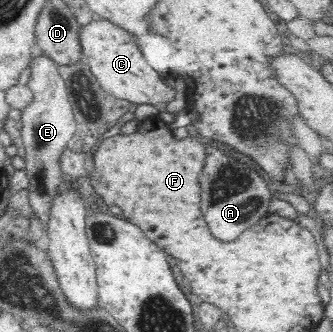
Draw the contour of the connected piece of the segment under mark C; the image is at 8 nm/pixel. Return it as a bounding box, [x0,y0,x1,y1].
[79,18,175,104]

